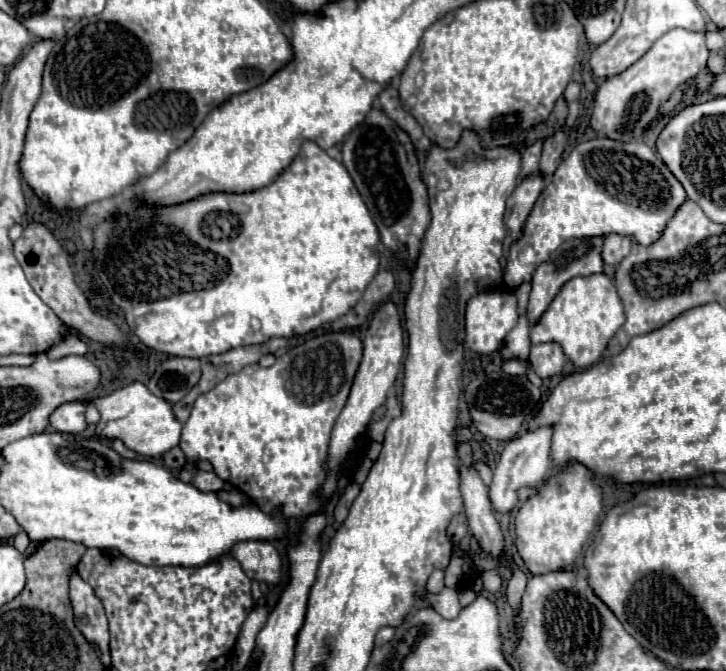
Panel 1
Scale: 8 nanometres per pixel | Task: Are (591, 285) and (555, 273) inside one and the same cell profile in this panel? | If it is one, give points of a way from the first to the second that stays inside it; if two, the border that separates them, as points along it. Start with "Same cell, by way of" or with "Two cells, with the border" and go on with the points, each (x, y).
Two cells, with the border (546, 312), (548, 306), (552, 304), (558, 292), (560, 292), (562, 286), (568, 280), (578, 276), (586, 277), (592, 276), (592, 274), (603, 273)

